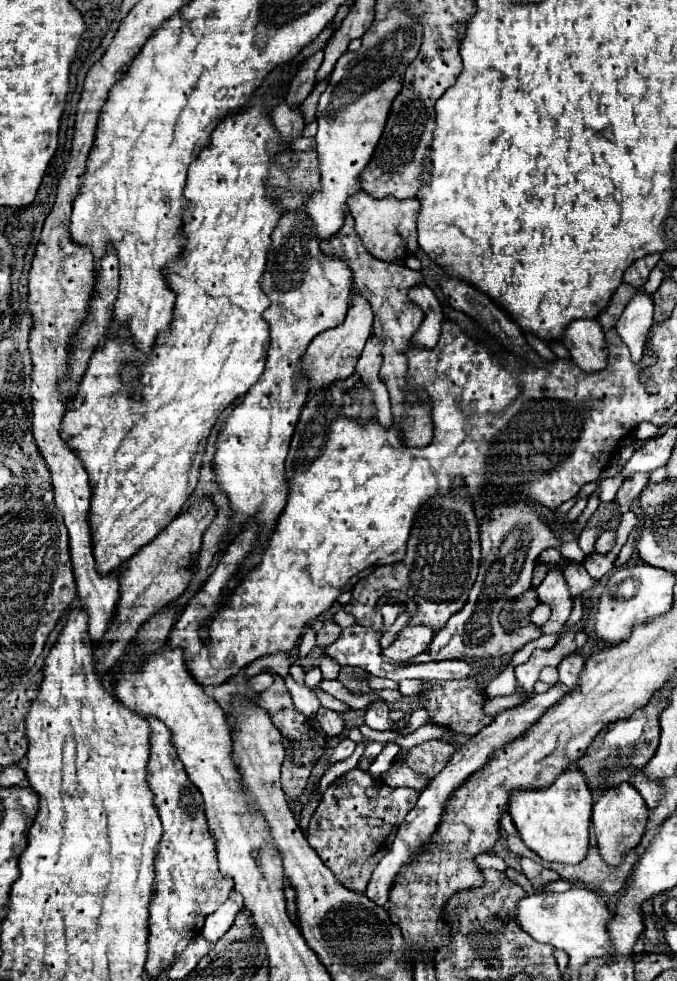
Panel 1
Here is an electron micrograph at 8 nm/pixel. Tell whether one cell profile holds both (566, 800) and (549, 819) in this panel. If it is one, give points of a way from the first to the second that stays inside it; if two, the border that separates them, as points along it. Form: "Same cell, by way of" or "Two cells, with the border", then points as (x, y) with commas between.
Same cell, by way of (559, 805), (555, 818)

